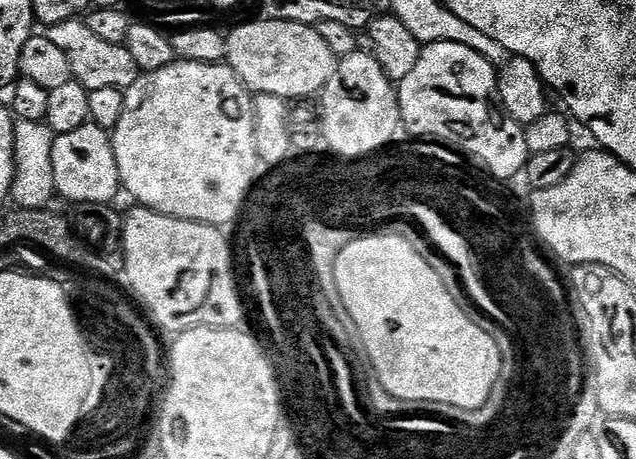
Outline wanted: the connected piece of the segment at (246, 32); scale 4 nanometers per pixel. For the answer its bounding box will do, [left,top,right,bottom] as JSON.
[225,17,336,101]

